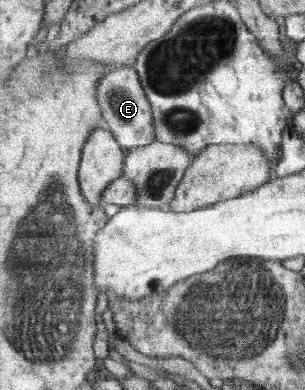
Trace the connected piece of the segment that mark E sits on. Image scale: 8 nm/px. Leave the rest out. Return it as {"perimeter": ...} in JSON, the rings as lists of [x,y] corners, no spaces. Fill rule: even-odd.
{"perimeter":[[[120,66],[111,70],[100,82],[98,101],[103,110],[104,126],[113,133],[121,146],[130,150],[133,147],[145,147],[157,140],[153,107],[142,87],[137,69]]]}

